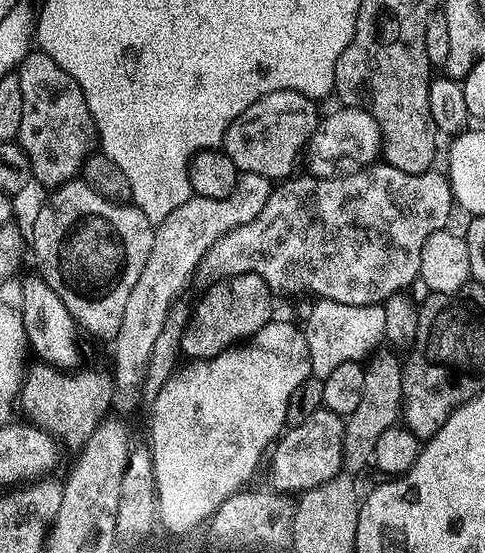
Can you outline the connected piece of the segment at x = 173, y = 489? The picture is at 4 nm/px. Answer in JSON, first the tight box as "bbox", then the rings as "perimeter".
{"bbox":[150,320,311,534],"perimeter":[[[272,320],[267,322],[253,335],[246,339],[245,344],[236,344],[229,350],[222,350],[217,356],[212,358],[201,358],[188,361],[180,365],[172,374],[169,380],[157,392],[155,401],[150,403],[151,410],[151,471],[155,474],[155,493],[157,495],[157,518],[167,530],[172,530],[175,534],[187,534],[194,526],[201,527],[214,515],[217,507],[224,505],[229,496],[239,493],[248,485],[247,482],[255,474],[255,469],[259,466],[259,461],[263,458],[263,453],[272,449],[273,443],[284,433],[287,426],[287,409],[289,408],[289,396],[293,396],[297,384],[301,384],[311,377],[311,365],[309,364],[309,348],[305,344],[305,336],[298,325],[291,322],[278,322]]]}

